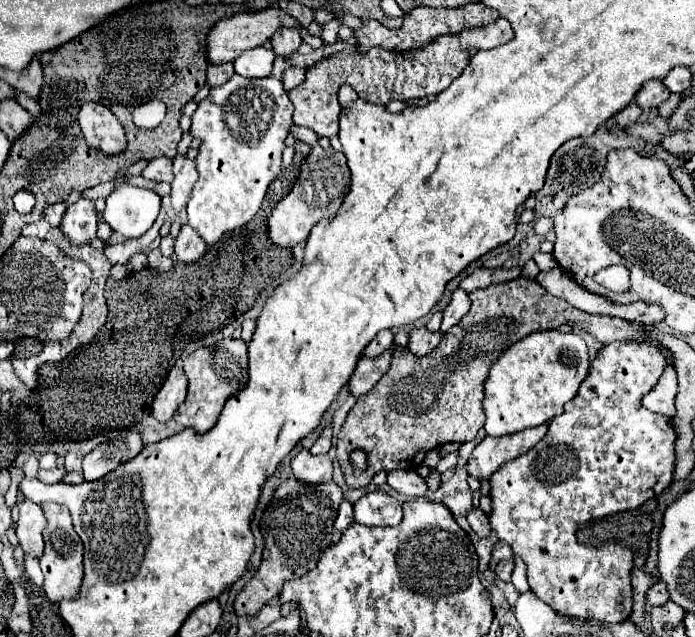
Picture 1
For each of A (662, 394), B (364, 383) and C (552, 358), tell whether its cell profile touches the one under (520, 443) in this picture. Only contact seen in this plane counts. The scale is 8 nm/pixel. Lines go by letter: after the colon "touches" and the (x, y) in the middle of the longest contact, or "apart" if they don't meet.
A: apart
B: apart
C: touches (516, 432)

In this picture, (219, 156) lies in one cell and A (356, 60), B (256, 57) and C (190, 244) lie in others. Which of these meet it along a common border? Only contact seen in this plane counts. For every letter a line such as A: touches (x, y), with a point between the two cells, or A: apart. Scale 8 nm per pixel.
A: touches (293, 107)
B: touches (250, 77)
C: touches (197, 234)

